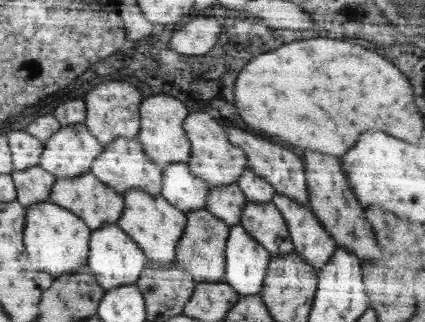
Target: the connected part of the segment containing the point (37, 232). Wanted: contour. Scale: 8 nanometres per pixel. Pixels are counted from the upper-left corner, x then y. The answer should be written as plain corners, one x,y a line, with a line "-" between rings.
50,200
29,206
25,233
27,255
30,263
53,275
73,275
87,264
90,256
90,237
93,233
84,219
73,211

